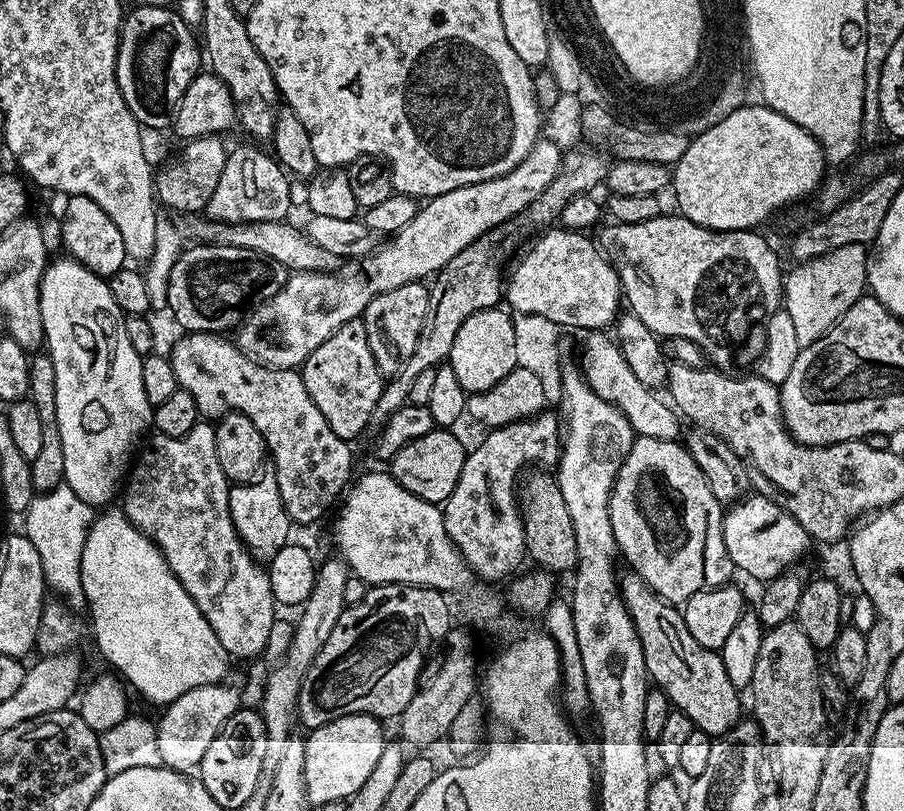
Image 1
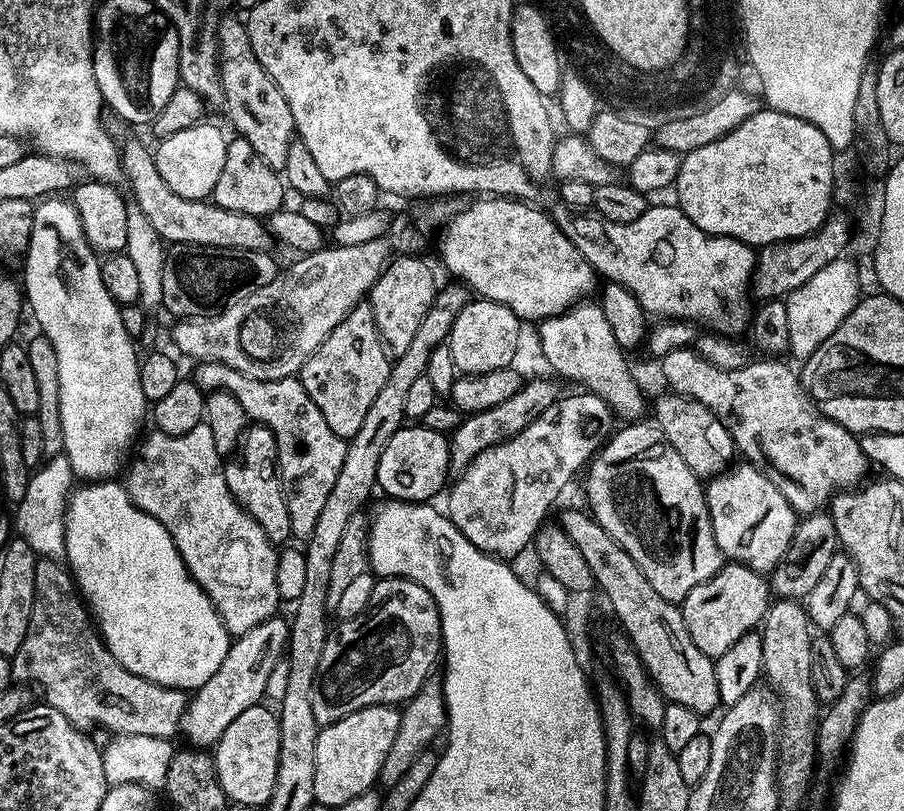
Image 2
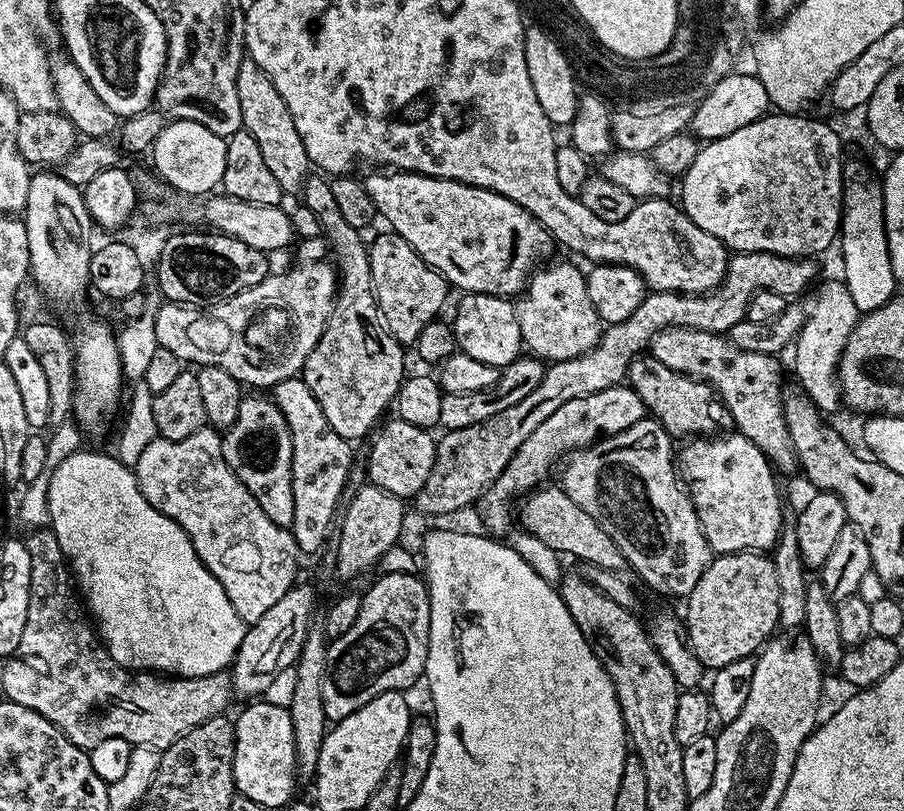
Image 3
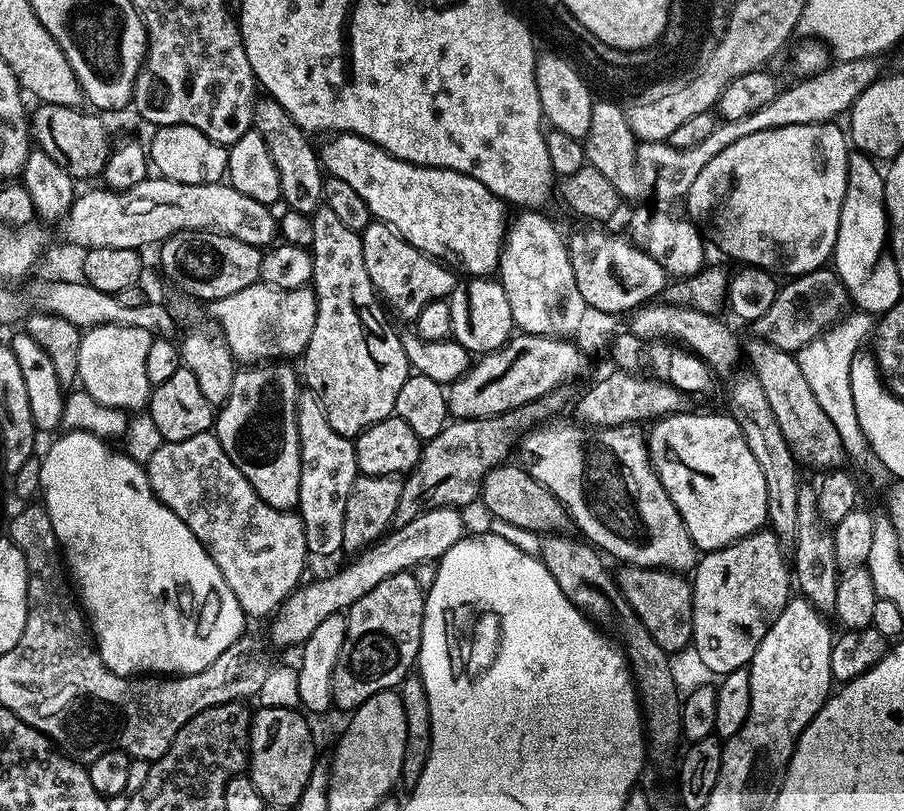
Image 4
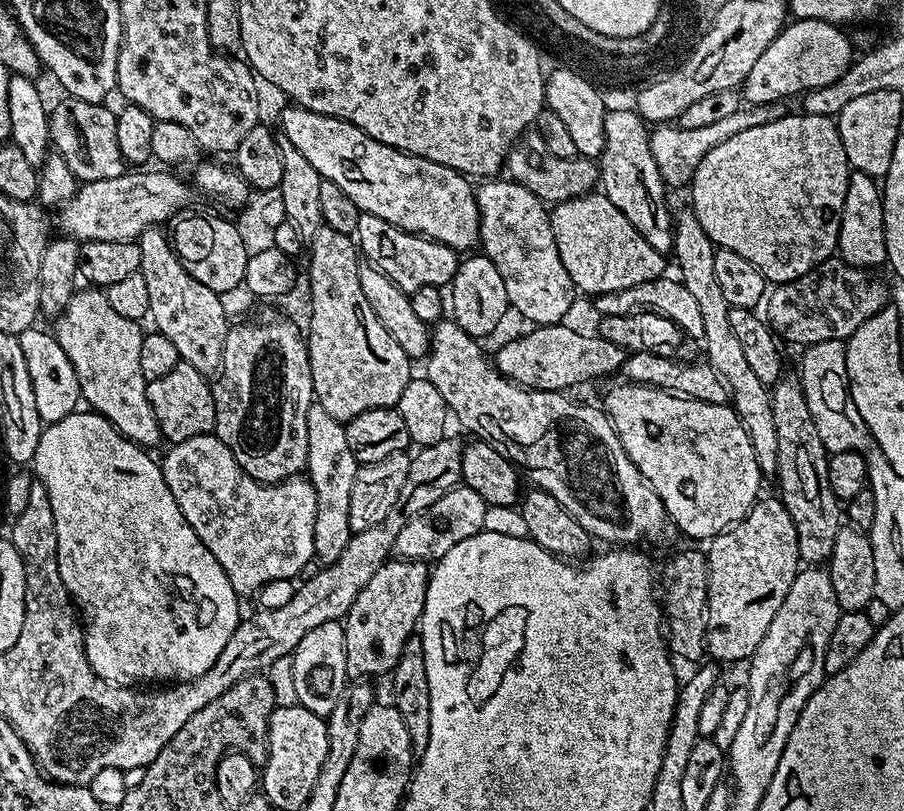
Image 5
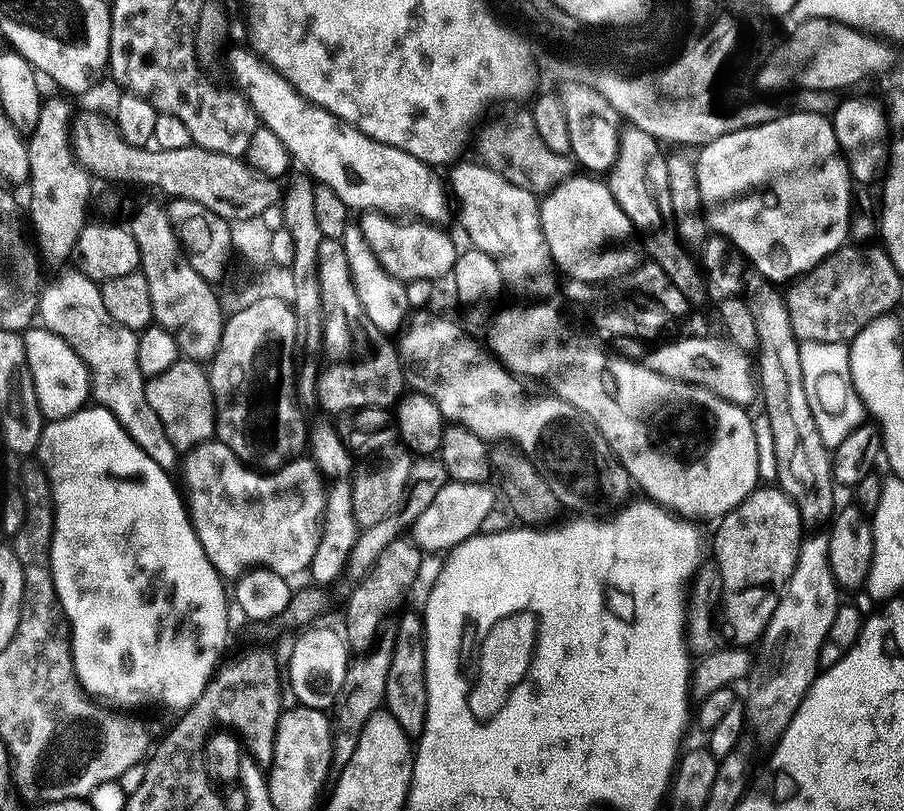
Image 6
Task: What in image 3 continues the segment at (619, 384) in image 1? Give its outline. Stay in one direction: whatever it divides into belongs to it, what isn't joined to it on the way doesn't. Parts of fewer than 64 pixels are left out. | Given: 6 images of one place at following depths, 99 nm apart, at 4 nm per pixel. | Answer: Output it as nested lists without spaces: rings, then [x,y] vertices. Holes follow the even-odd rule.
[[[551,264],[532,273],[515,301],[523,347],[545,362],[578,358],[582,350],[599,344],[602,331],[598,310],[590,302],[585,273],[572,264]]]

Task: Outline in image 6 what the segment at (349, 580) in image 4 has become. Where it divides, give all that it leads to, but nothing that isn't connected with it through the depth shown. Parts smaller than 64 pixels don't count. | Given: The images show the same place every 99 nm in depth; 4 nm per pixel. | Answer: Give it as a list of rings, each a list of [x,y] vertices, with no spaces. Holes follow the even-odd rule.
[[[449,480],[444,484],[442,490],[438,490],[434,502],[430,502],[430,506],[426,506],[426,510],[422,510],[422,514],[418,514],[418,518],[412,523],[410,536],[420,547],[421,553],[444,554],[457,548],[463,540],[477,535],[486,514],[489,514],[498,504],[497,489],[487,488],[488,486],[484,482],[458,482],[457,480]]]

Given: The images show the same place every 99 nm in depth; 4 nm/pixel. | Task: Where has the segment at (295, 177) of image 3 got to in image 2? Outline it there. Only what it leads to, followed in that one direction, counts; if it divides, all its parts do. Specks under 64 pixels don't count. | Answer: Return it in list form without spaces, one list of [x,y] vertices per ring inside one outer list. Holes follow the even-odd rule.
[[[233,14],[223,17],[220,25],[220,81],[224,95],[223,111],[228,111],[228,120],[237,137],[250,146],[266,166],[275,172],[283,173],[286,166],[286,150],[296,136],[294,114],[290,114],[290,105],[282,90],[266,74],[262,62],[258,62],[258,54],[254,54],[254,46],[250,46],[250,34],[247,23]]]

